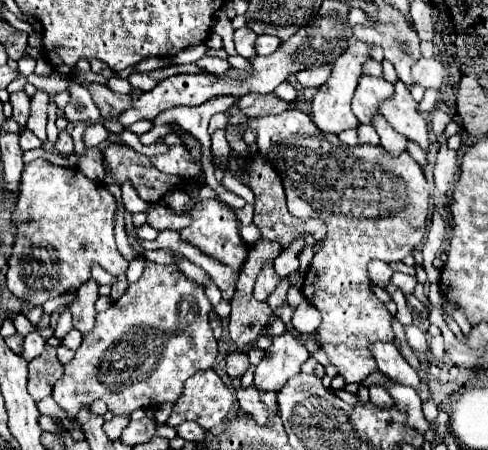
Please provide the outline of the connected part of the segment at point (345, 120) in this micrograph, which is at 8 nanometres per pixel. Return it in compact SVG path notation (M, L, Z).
M355 41L343 55L339 55L339 59L333 63L333 71L331 71L331 77L319 87L317 95L313 97L313 113L311 113L311 119L313 123L325 131L325 133L341 133L345 129L357 129L361 123L359 119L353 115L351 111L351 99L353 99L353 93L357 89L357 83L359 83L359 77L361 77L361 67L363 63L371 61L371 49L375 45L373 43L365 43L365 41Z

